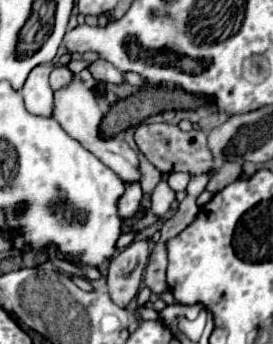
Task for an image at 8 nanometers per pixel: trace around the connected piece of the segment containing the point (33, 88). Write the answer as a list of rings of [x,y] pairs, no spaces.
[[[44,63],[44,65],[36,67],[32,71],[32,75],[28,77],[28,83],[24,83],[24,87],[20,91],[28,111],[32,111],[34,115],[52,117],[54,91],[52,91],[52,87],[48,83],[48,75],[50,75],[52,67],[54,67],[54,63]]]

